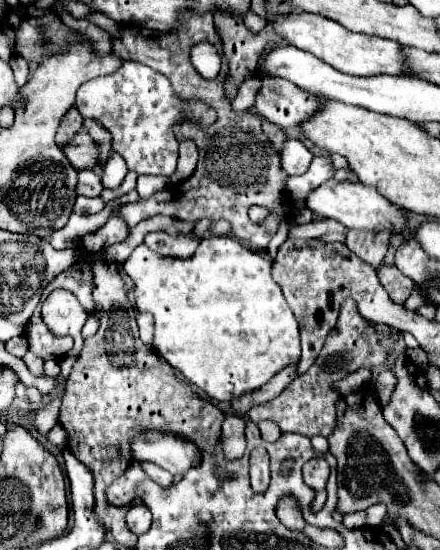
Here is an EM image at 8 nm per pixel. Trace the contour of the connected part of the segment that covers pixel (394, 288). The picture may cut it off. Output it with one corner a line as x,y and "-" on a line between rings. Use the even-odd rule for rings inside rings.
380,266
378,278
380,278
384,290
388,292
390,300
394,300
396,304
398,304
398,300
406,300
414,286
414,282
408,280
406,276
402,276
396,266

